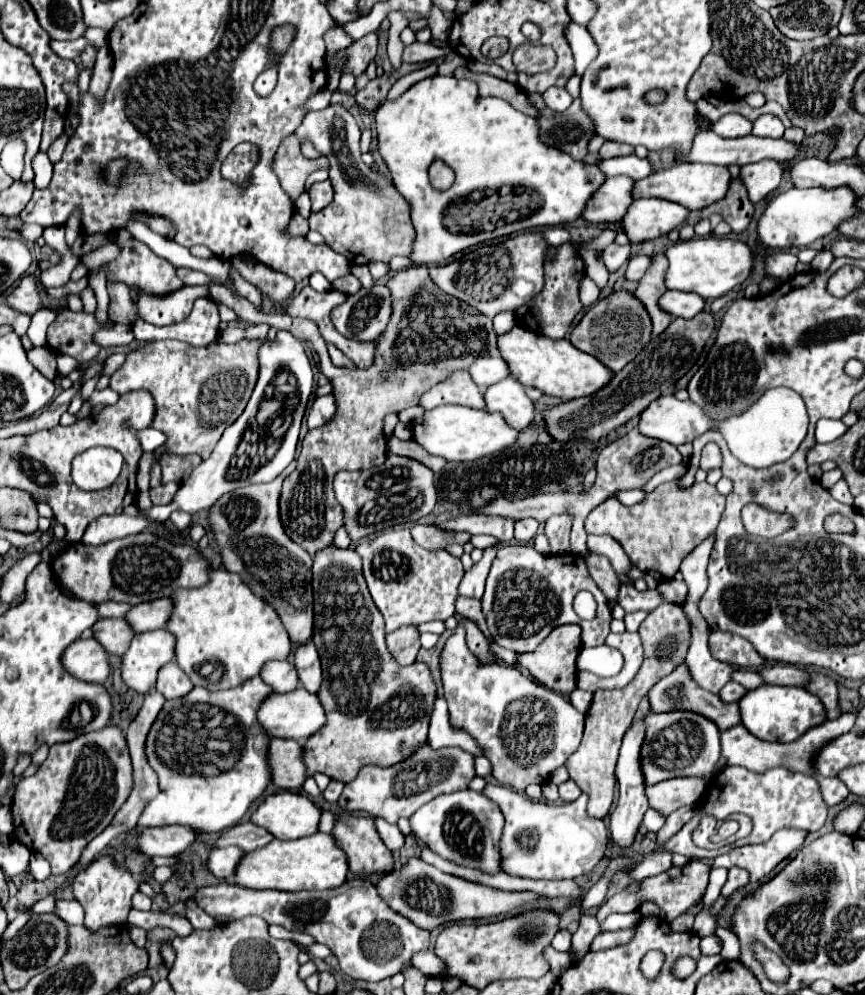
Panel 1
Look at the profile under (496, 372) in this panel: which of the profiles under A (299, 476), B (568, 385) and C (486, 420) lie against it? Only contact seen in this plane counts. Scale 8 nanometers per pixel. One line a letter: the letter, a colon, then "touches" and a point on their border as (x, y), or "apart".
A: touches (481, 356)
B: touches (506, 364)
C: apart

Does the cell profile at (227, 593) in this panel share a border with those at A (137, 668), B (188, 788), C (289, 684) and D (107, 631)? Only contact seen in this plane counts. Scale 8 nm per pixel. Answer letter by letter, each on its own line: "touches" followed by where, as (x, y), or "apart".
A: touches (173, 639)
B: touches (226, 689)
C: touches (268, 661)
D: apart

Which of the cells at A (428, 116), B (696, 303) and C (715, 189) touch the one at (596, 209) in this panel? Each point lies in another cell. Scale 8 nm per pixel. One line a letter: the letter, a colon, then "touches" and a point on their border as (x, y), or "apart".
A: touches (590, 196)
B: apart
C: touches (631, 191)

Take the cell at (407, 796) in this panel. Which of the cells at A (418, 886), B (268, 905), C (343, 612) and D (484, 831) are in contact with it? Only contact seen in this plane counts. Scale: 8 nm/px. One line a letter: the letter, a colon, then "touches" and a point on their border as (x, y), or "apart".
A: apart
B: apart
C: touches (384, 766)
D: touches (434, 798)

